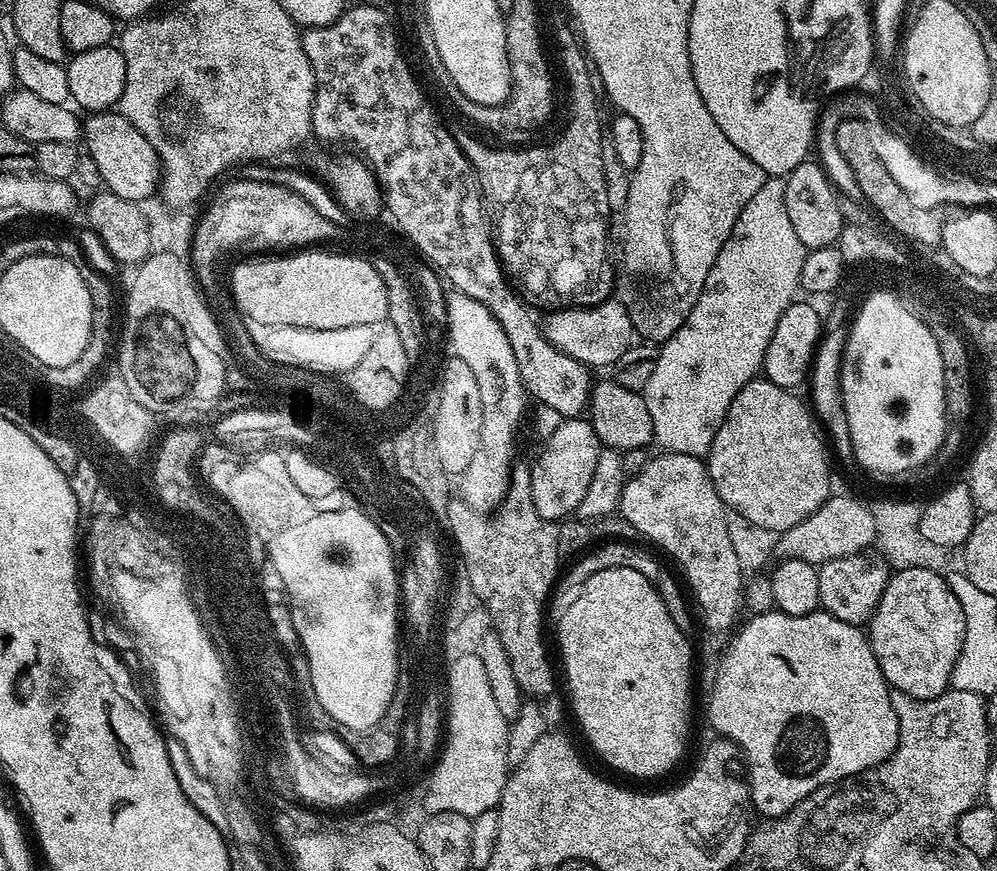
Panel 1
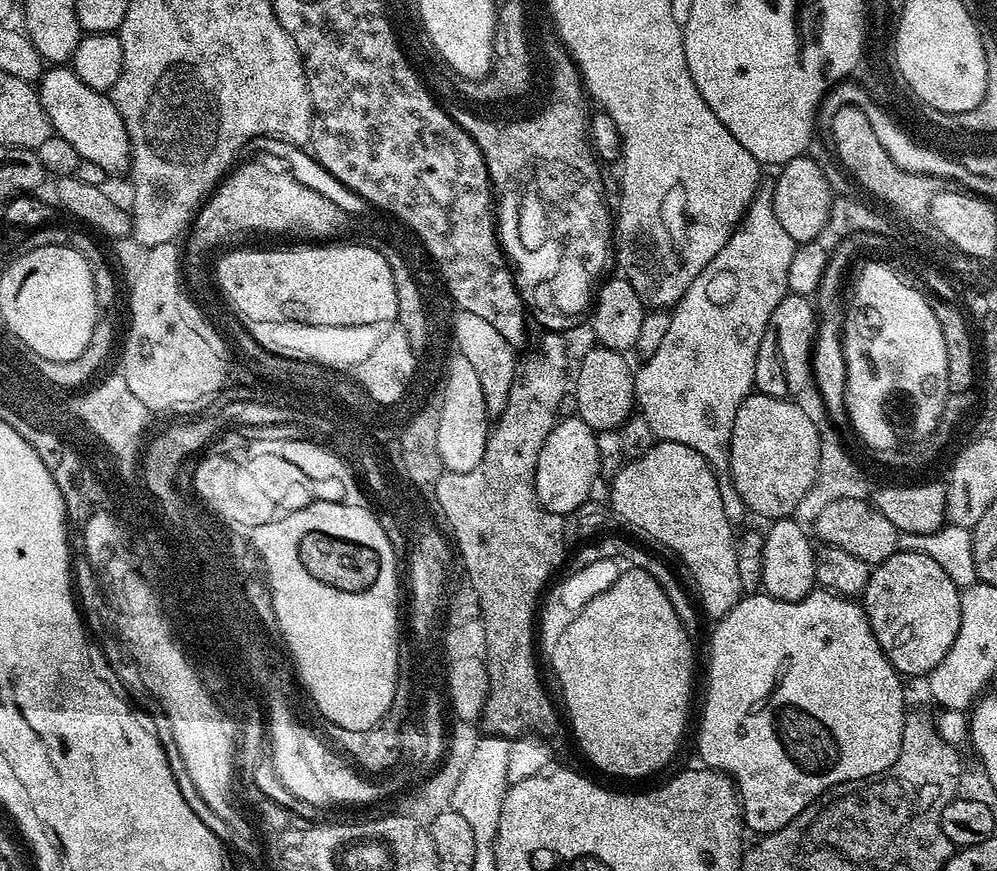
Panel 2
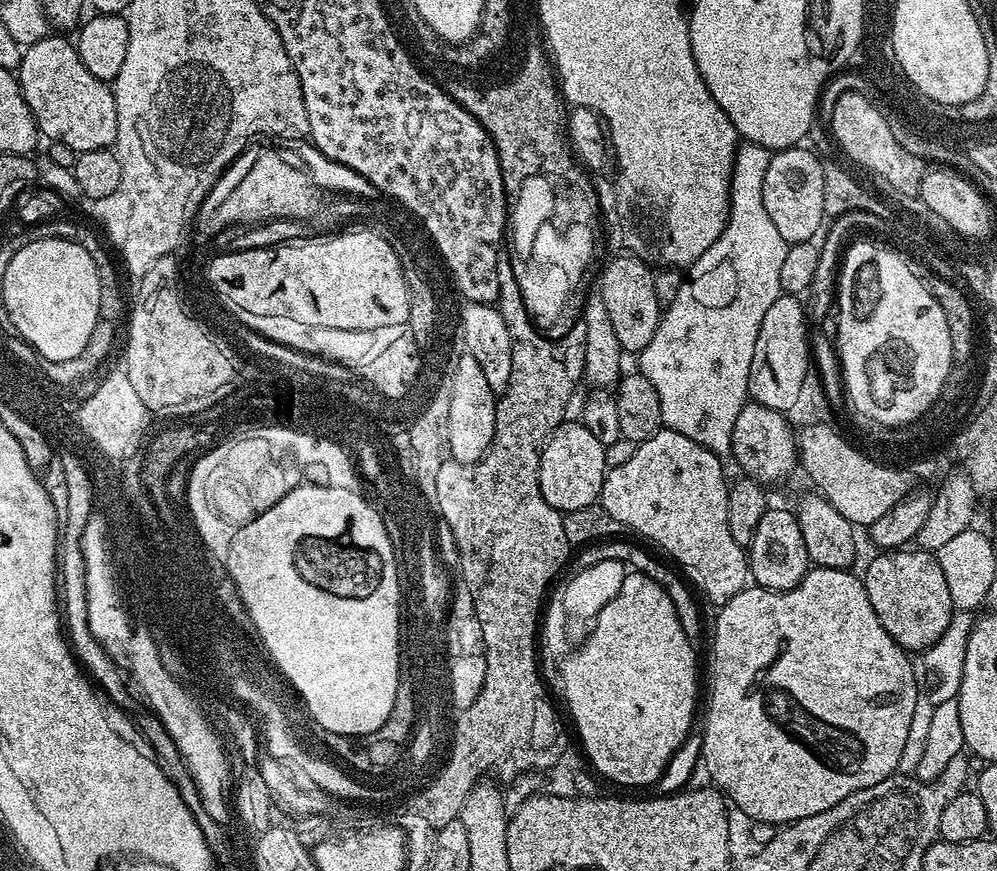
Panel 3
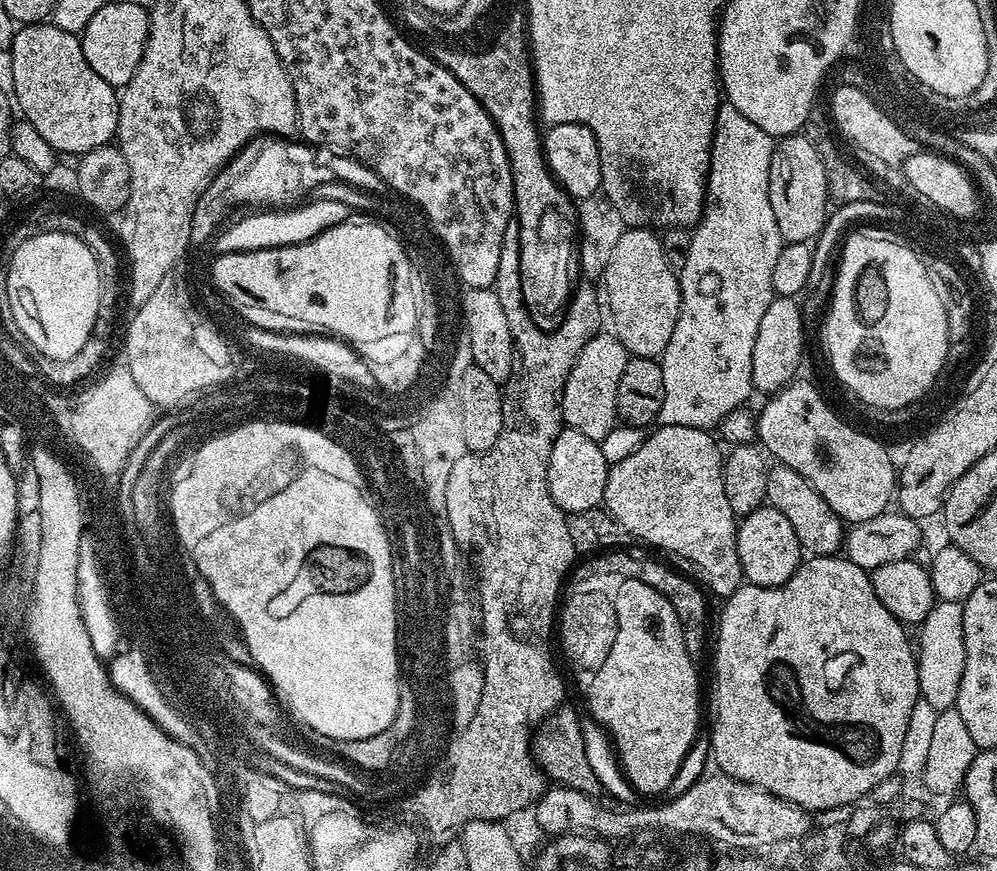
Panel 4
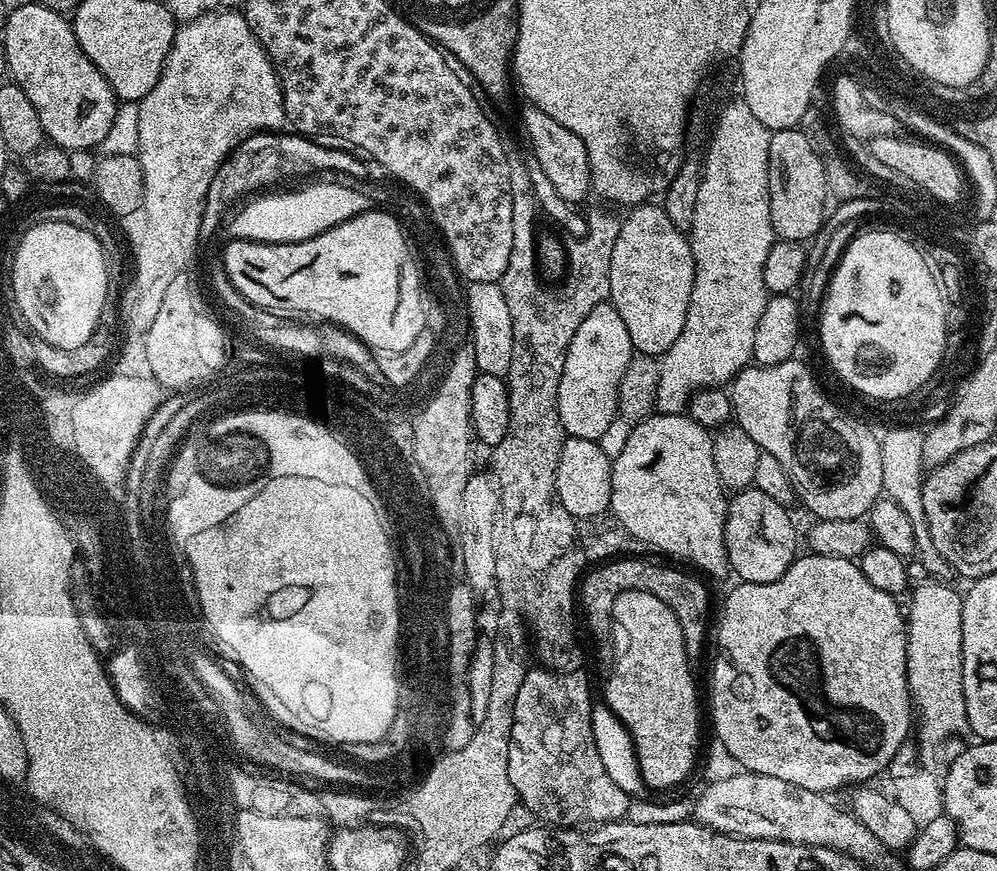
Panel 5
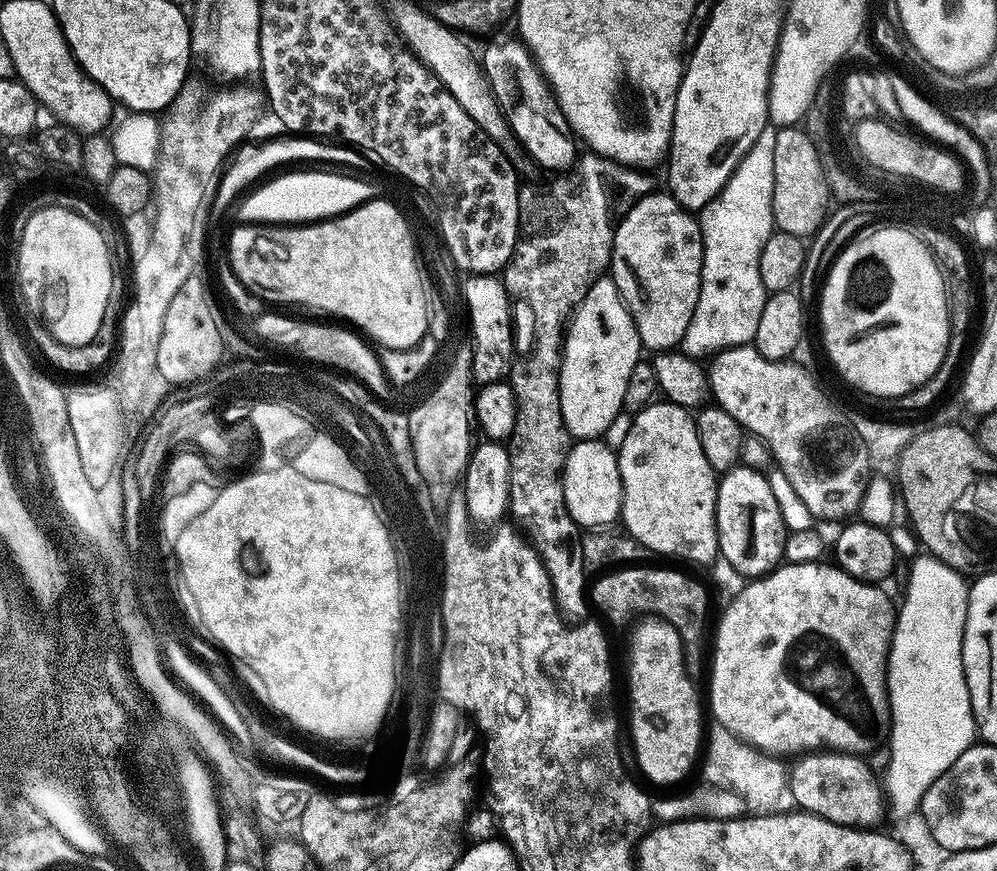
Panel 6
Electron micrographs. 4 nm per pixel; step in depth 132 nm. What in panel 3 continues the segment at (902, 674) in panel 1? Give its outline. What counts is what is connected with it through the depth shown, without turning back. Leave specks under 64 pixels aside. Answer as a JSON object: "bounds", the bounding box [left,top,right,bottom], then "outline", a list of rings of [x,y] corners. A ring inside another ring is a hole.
{"bounds":[862,550,954,654],"outline":[[[884,550],[862,572],[866,594],[870,594],[870,606],[878,614],[878,622],[909,653],[920,654],[929,648],[950,626],[954,615],[950,589],[945,575],[933,553],[923,550]]]}

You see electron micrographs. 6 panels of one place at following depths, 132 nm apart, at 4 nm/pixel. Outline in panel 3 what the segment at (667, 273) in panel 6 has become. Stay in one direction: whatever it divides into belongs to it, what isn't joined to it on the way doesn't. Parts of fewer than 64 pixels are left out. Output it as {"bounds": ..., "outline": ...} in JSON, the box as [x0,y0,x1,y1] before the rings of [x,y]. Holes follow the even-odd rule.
{"bounds":[598,254,662,354],"outline":[[[631,254],[616,256],[604,268],[600,276],[598,295],[606,302],[606,310],[610,314],[610,323],[614,326],[614,334],[618,334],[618,342],[625,353],[639,354],[646,346],[650,346],[650,338],[660,325],[662,306],[658,302],[658,294],[654,294],[654,272],[644,261]]]}

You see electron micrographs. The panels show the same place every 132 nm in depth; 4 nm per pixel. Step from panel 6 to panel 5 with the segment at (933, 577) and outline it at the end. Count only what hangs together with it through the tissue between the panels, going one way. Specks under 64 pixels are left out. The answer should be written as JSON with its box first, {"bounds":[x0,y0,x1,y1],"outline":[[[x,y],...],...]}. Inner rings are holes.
{"bounds":[906,582,968,753],"outline":[[[924,582],[919,585],[911,593],[912,609],[907,609],[906,623],[908,626],[908,689],[912,692],[912,702],[914,705],[915,715],[918,717],[918,732],[920,728],[920,748],[924,752],[934,753],[941,747],[941,744],[948,737],[955,737],[957,734],[965,731],[968,719],[966,718],[966,702],[964,701],[964,687],[962,686],[962,662],[964,655],[962,654],[962,596],[955,592],[952,586],[944,582]]]}

